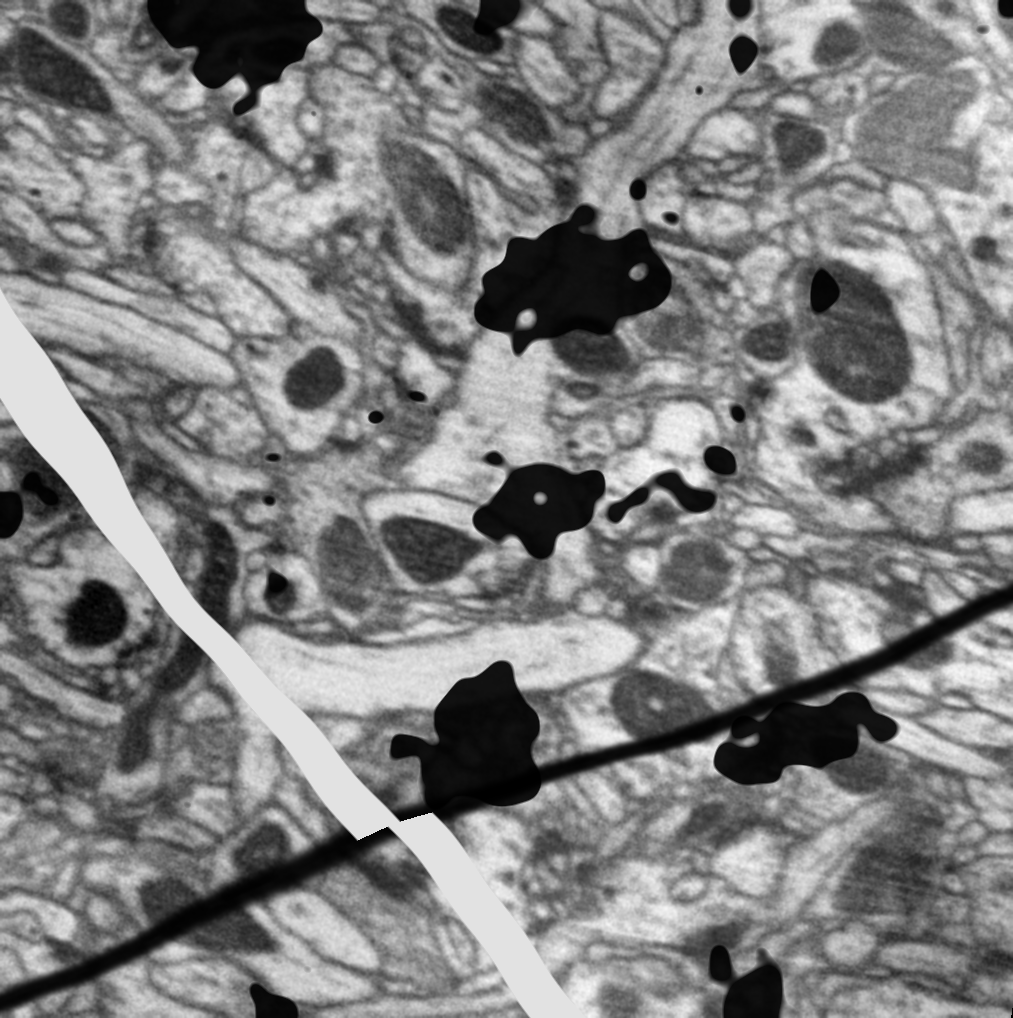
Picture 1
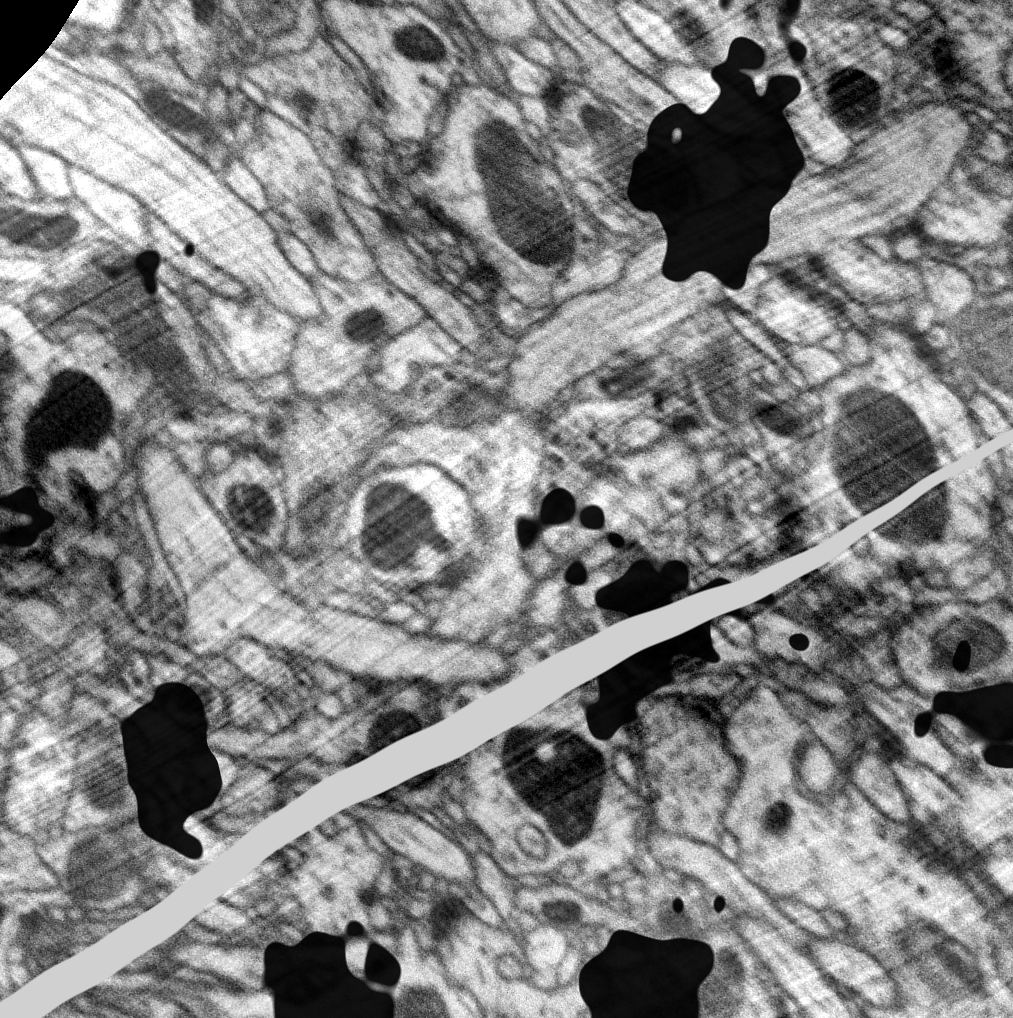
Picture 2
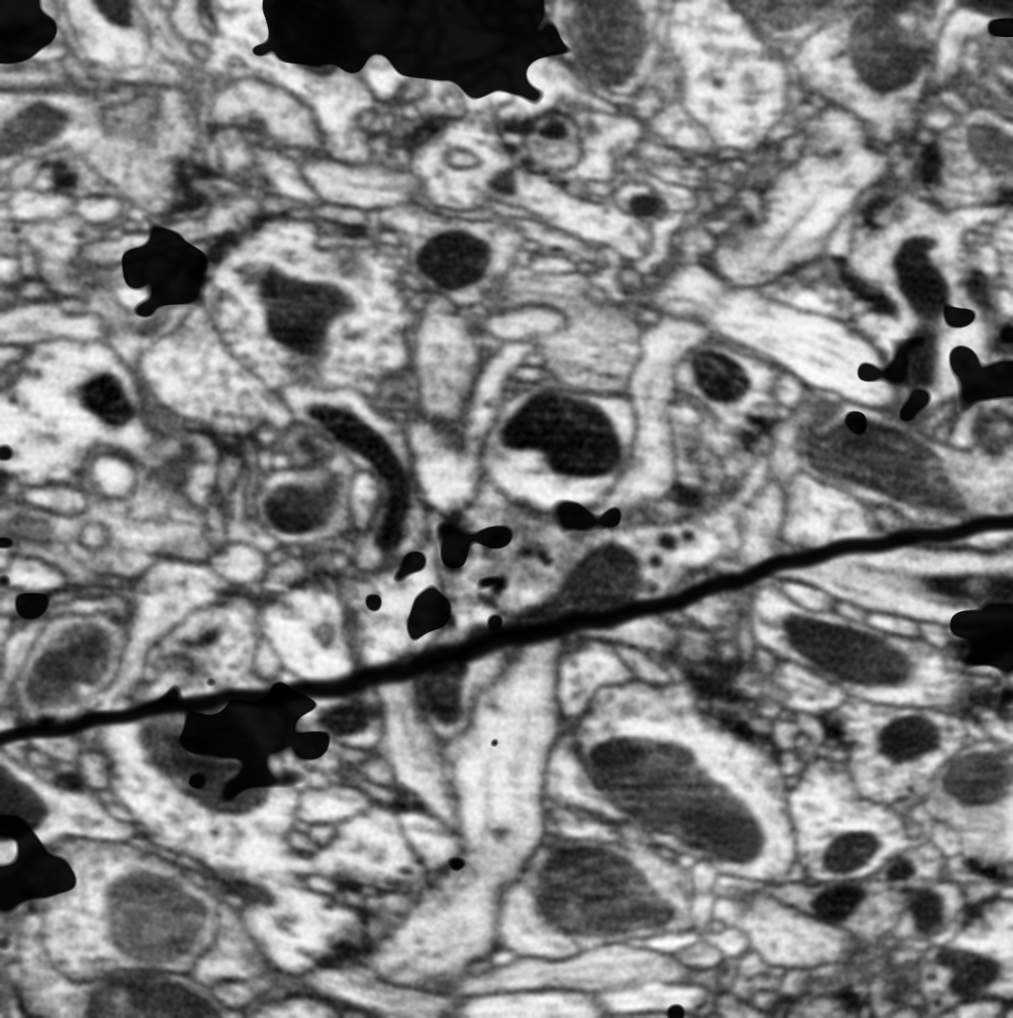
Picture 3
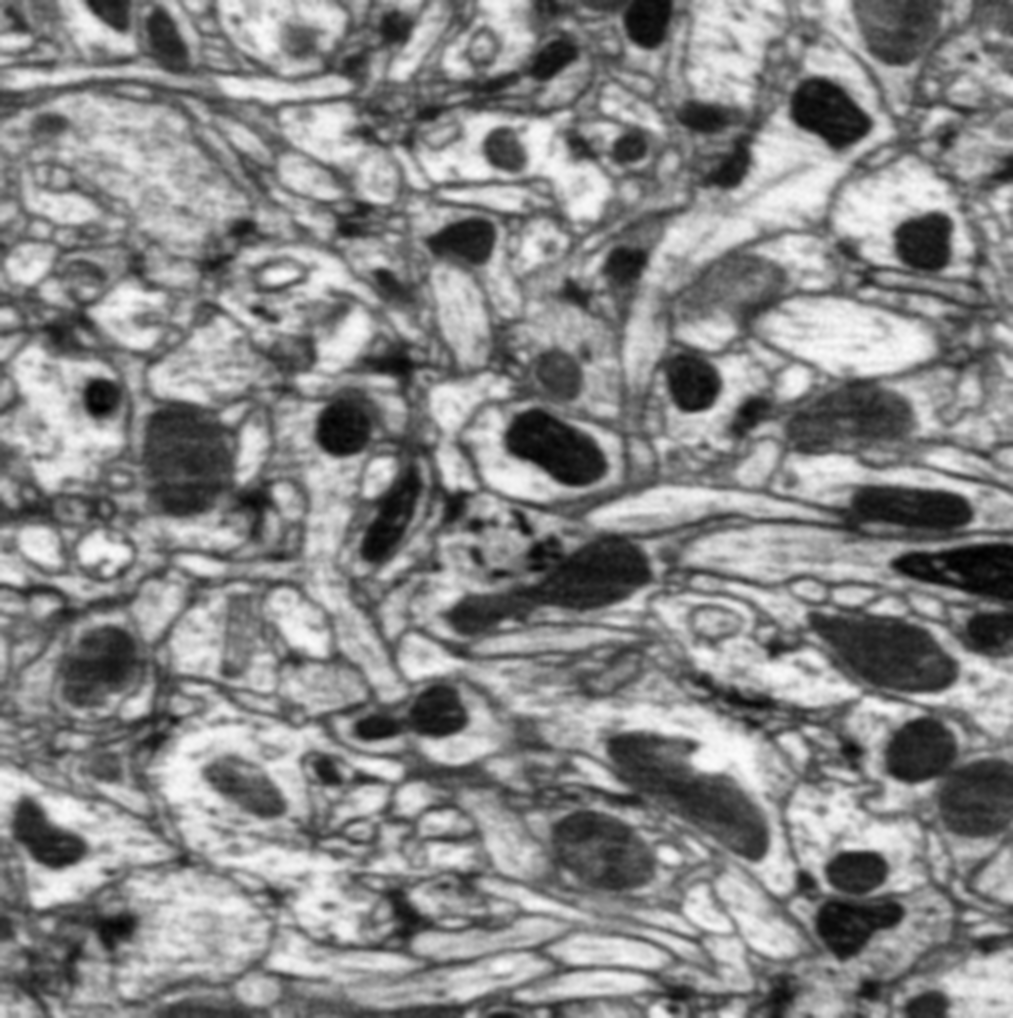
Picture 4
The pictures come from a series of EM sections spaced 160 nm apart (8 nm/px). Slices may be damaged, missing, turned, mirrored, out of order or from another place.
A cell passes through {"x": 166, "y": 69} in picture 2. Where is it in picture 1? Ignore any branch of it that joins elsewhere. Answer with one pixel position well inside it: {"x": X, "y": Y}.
{"x": 75, "y": 232}

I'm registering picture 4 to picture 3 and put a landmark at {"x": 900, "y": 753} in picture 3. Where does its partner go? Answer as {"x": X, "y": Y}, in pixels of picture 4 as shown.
{"x": 908, "y": 764}

